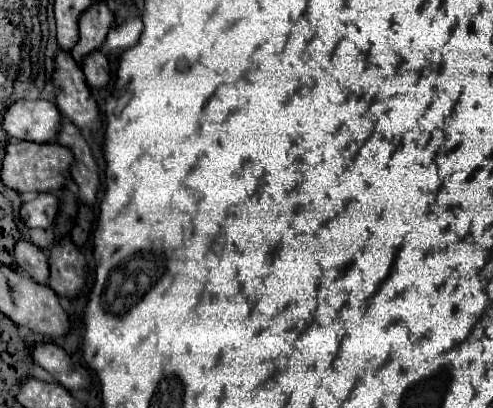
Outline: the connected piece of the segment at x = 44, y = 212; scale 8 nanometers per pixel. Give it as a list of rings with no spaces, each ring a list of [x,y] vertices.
[[[41,193],[37,199],[23,203],[21,221],[27,227],[53,229],[53,223],[59,215],[59,197],[55,193]]]

